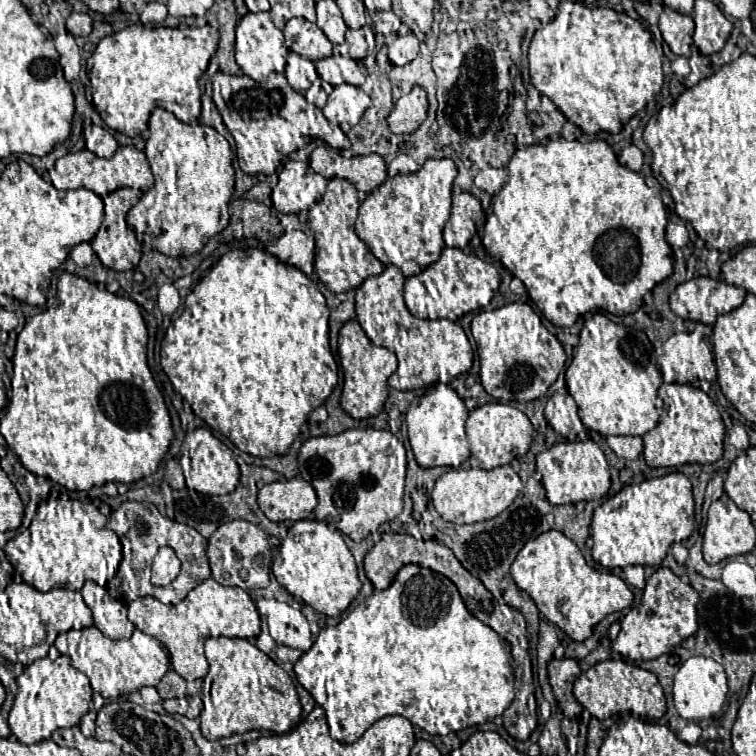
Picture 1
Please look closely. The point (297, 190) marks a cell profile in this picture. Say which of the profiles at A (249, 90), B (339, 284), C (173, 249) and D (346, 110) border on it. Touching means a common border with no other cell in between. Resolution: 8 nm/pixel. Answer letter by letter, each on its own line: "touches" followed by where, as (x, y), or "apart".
A: touches (280, 166)
B: touches (320, 198)
C: apart
D: apart

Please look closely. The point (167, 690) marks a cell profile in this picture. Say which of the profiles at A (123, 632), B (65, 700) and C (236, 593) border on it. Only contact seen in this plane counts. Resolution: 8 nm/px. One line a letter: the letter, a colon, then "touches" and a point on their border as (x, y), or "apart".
A: apart
B: apart
C: touches (177, 673)

